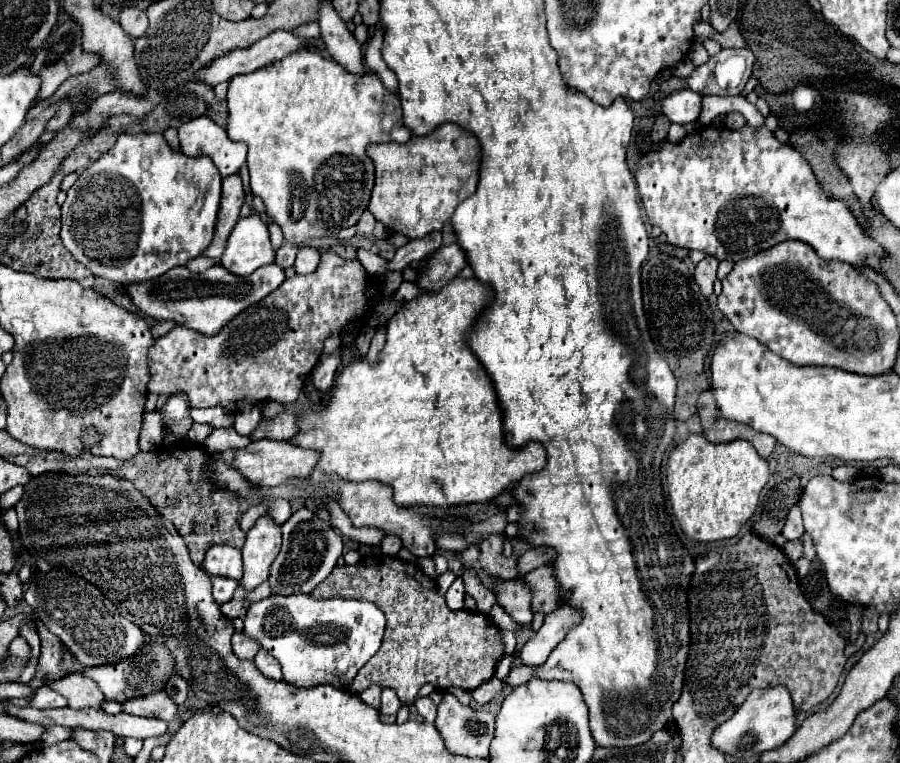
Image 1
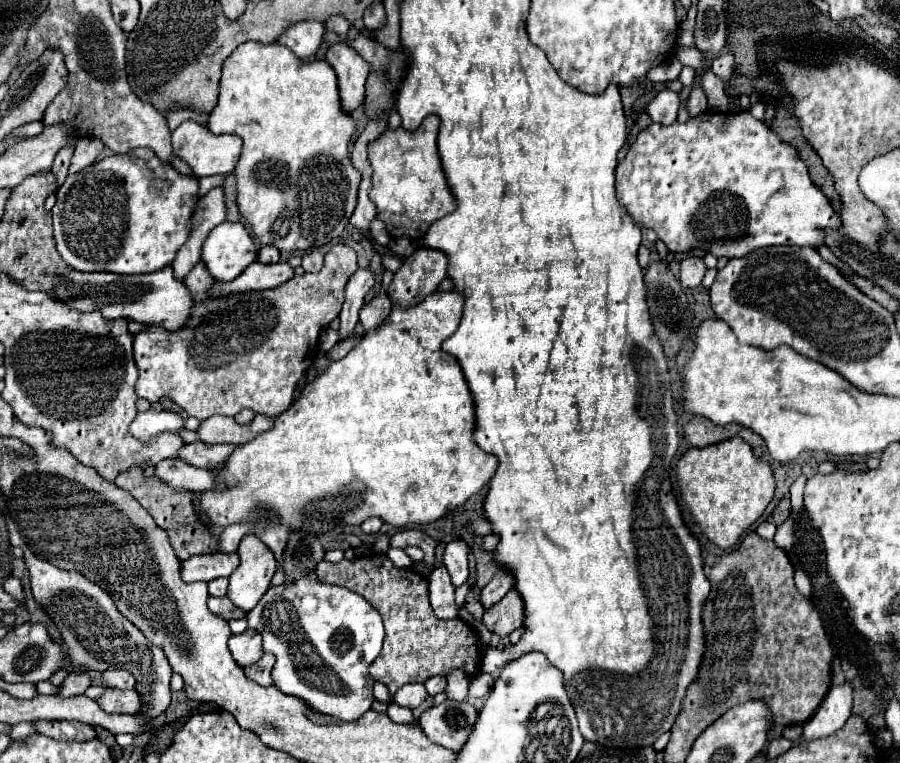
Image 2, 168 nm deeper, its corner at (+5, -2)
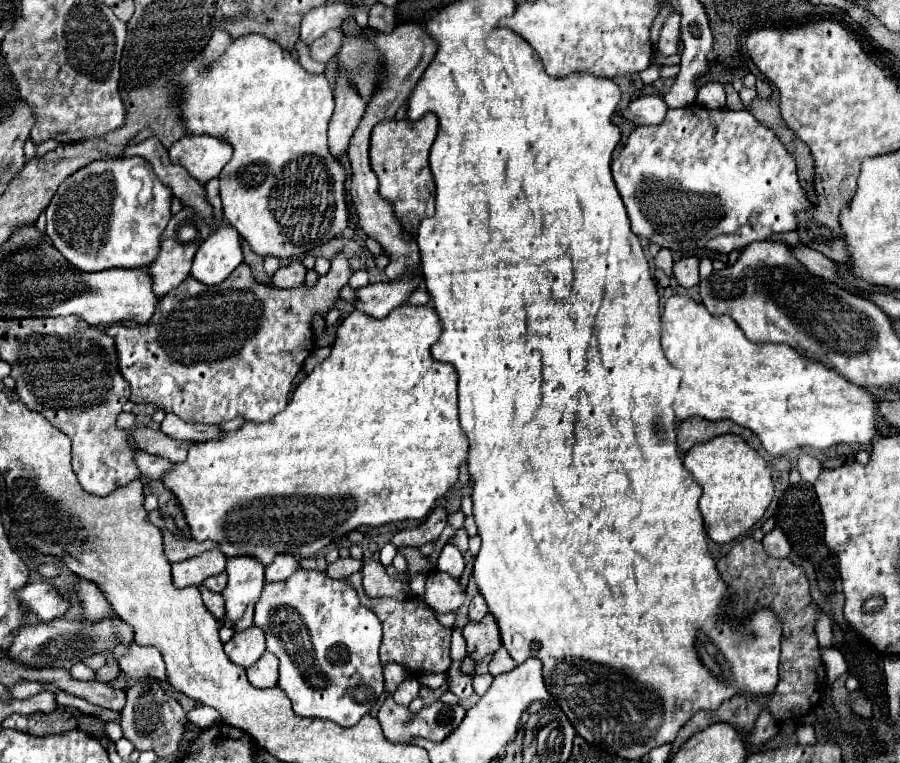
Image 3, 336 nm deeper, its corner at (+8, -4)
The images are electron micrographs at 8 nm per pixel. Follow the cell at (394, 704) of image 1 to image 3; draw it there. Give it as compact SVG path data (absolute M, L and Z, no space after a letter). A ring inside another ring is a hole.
M296 570L290 578L282 580L282 582L270 582L264 586L262 596L256 604L256 614L254 614L254 624L260 626L266 632L266 644L268 650L274 652L280 660L280 678L278 678L278 686L288 694L288 698L292 700L292 708L296 714L300 716L308 716L308 718L324 718L324 720L332 720L340 726L354 726L364 714L370 712L370 708L376 704L376 700L380 698L382 690L384 690L384 676L382 676L382 662L380 662L380 640L382 640L382 626L380 620L376 618L376 614L372 610L368 610L366 606L360 604L356 590L346 582L346 580L332 580L326 572L316 572L316 570Z

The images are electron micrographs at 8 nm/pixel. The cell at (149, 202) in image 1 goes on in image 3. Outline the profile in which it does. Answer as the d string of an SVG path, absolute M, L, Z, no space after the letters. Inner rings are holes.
M108 158L80 168L54 194L46 210L46 236L52 240L56 250L82 272L100 272L108 268L146 268L156 260L160 252L160 234L172 216L172 192L153 173L151 164L142 158Z

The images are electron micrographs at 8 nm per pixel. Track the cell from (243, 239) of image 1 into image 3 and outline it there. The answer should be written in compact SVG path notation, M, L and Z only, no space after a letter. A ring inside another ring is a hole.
M232 226L212 232L198 248L190 274L202 284L220 284L242 262L240 234Z

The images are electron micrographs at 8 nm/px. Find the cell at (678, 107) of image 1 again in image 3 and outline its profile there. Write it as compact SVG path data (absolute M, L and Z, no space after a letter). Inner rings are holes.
M640 96L622 108L622 116L634 126L656 126L664 120L668 106L662 96Z

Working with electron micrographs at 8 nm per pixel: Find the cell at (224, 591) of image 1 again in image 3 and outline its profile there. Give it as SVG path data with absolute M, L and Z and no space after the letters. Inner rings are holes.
M222 572L222 574L218 574L218 576L206 578L206 580L204 580L204 586L206 586L208 590L212 590L212 592L222 592L222 590L226 588L226 582L228 582L228 576L226 576L226 572Z

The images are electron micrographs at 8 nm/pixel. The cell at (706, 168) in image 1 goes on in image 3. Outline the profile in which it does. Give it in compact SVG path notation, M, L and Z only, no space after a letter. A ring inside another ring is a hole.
M698 104L686 106L686 108L678 108L678 110L668 110L666 118L662 124L658 126L638 126L632 130L632 134L628 136L620 156L612 162L612 176L616 182L616 188L624 200L626 212L630 216L632 222L632 232L636 236L648 238L650 242L668 248L672 252L676 250L688 250L688 248L708 248L708 250L716 250L716 252L732 252L734 248L746 248L752 242L760 242L760 240L768 240L772 234L780 234L780 232L790 232L798 226L796 222L796 212L798 210L806 210L812 204L806 200L804 190L798 184L798 174L796 174L796 162L794 158L786 152L786 148L782 146L782 142L776 138L776 134L762 126L748 110L726 110L726 108L704 108Z

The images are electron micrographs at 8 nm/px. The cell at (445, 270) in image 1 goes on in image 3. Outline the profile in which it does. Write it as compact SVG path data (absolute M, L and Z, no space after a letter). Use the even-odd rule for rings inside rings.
M402 276L396 282L376 282L368 284L360 290L356 290L356 302L354 308L362 310L368 316L374 318L384 318L388 316L394 308L402 306L408 296L422 284L422 276Z

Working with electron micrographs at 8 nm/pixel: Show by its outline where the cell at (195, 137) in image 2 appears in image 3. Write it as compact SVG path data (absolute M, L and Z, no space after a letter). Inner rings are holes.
M194 134L182 136L182 140L174 142L168 152L170 160L186 168L190 176L196 178L200 184L206 184L208 180L216 178L224 164L232 158L232 146L228 142L222 142L214 136Z

